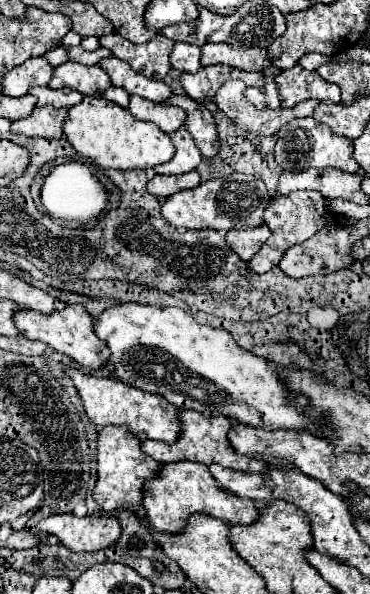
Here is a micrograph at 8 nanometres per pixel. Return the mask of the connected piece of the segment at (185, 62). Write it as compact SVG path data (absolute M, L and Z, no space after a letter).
M176 43L170 55L170 65L176 71L186 71L186 73L198 71L200 69L200 47Z

